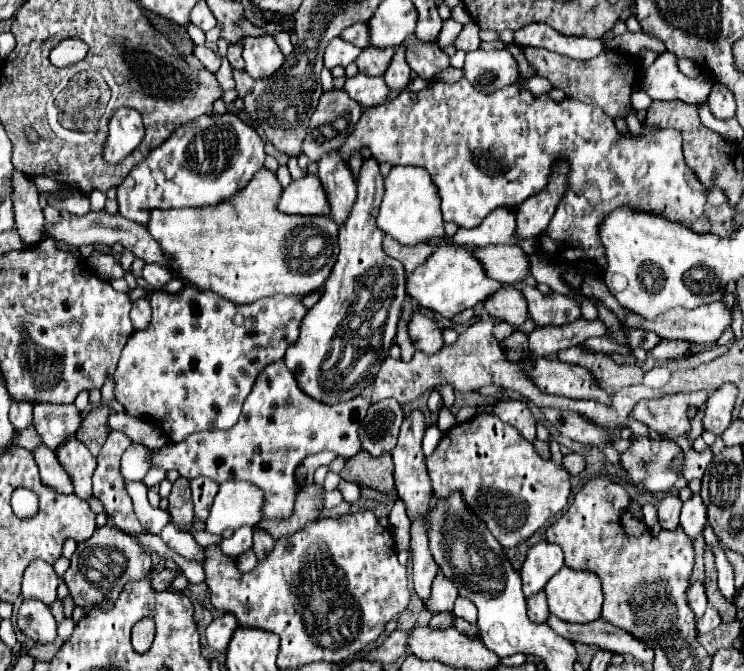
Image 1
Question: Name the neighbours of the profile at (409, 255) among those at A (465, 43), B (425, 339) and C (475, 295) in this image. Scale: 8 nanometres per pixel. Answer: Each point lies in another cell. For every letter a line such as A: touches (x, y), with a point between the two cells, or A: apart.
A: apart
B: apart
C: touches (424, 262)

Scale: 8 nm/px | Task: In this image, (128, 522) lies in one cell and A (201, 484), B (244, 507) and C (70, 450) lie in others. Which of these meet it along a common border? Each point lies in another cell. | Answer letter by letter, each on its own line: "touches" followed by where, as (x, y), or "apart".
A: apart
B: apart
C: touches (92, 477)

